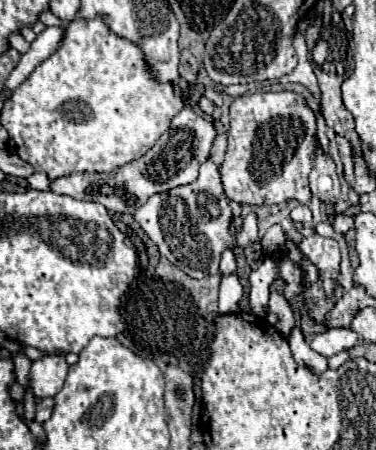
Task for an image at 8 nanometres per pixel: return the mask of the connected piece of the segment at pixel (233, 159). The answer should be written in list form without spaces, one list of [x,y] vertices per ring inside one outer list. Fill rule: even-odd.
[[[294,91],[254,93],[236,97],[230,105],[228,151],[220,177],[228,199],[248,205],[272,205],[296,199],[310,203],[308,173],[316,153],[316,115]]]

